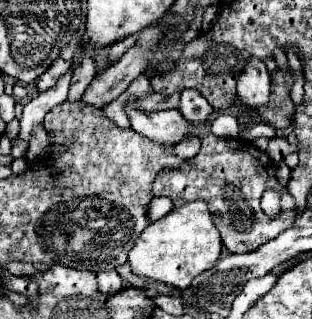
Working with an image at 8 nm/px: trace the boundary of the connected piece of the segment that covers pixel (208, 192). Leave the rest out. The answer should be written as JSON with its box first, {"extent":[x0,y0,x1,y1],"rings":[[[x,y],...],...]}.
{"extent":[153,134,293,254],"rings":[[[209,134],[203,138],[201,150],[193,162],[183,162],[179,168],[159,172],[153,182],[153,196],[167,196],[177,208],[191,200],[207,202],[225,248],[231,254],[253,252],[263,242],[269,242],[287,230],[287,226],[293,226],[293,222],[273,222],[273,218],[269,218],[259,206],[261,194],[267,188],[281,186],[277,178],[269,174],[269,170],[261,164],[261,156],[265,154],[249,142]]]}

